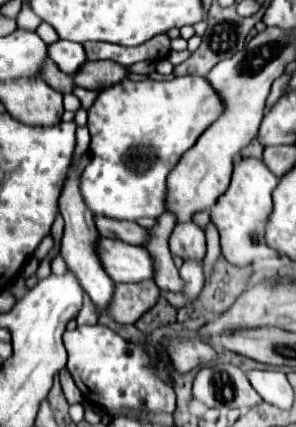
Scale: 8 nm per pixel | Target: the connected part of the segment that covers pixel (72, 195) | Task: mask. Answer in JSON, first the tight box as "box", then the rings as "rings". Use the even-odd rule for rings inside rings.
{"box":[60,154,114,312],"rings":[[[82,154],[82,158],[78,158],[78,160],[72,162],[72,168],[68,172],[64,190],[60,194],[60,212],[62,212],[64,222],[66,222],[64,236],[62,236],[62,246],[60,246],[60,254],[62,254],[68,270],[76,276],[78,284],[82,286],[82,290],[92,298],[92,302],[98,306],[98,310],[104,312],[106,306],[110,304],[112,294],[114,294],[114,282],[104,272],[104,268],[102,268],[102,264],[98,260],[98,254],[96,254],[96,248],[94,248],[96,240],[98,240],[98,230],[94,226],[94,216],[88,210],[86,202],[82,200],[82,192],[80,192],[80,176],[82,176],[84,168],[88,166],[88,162],[90,162],[88,154]]]}

